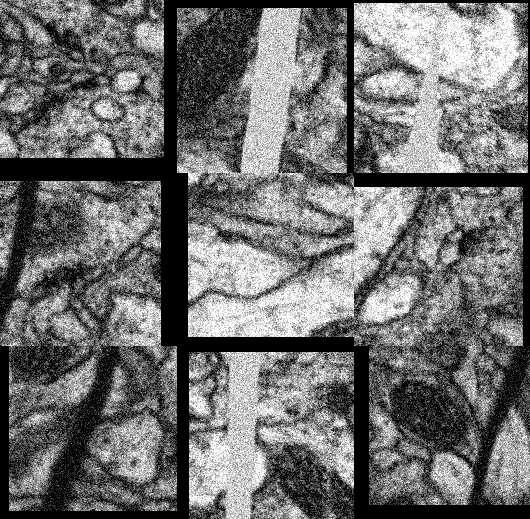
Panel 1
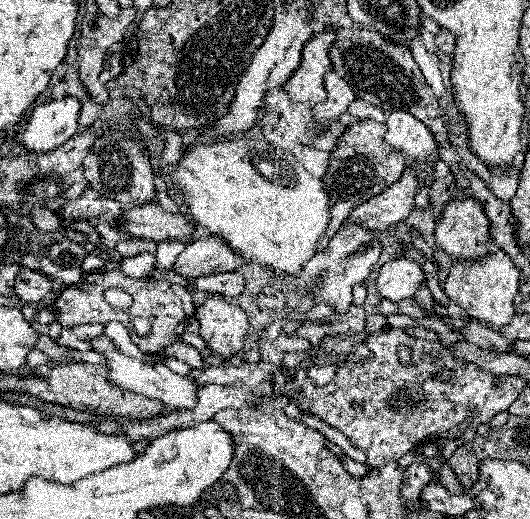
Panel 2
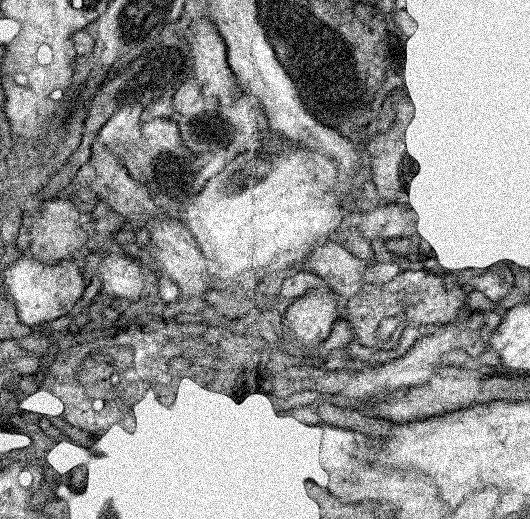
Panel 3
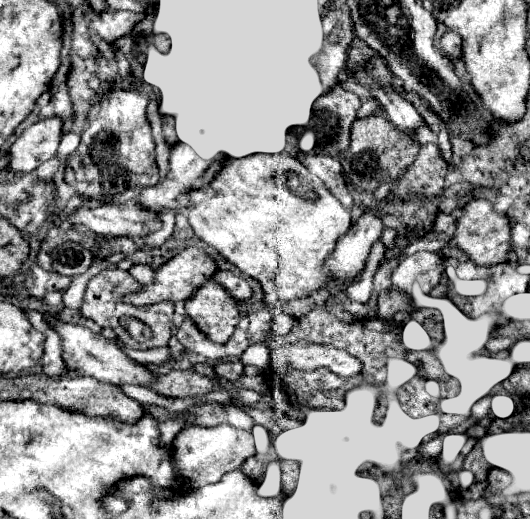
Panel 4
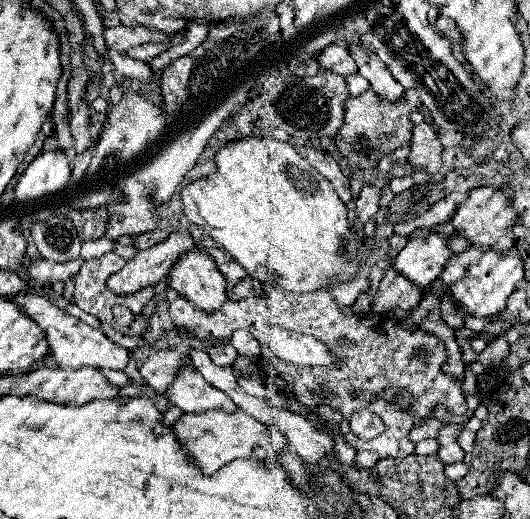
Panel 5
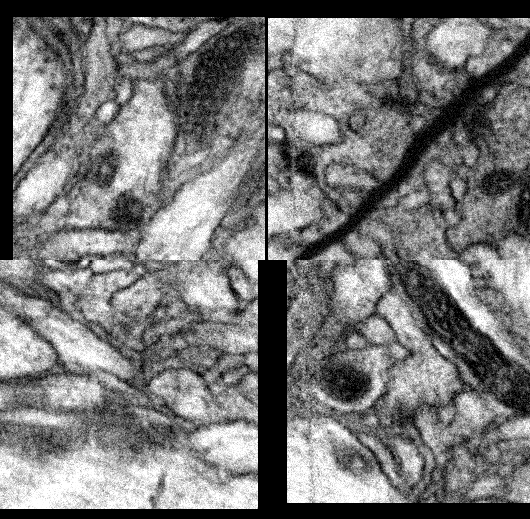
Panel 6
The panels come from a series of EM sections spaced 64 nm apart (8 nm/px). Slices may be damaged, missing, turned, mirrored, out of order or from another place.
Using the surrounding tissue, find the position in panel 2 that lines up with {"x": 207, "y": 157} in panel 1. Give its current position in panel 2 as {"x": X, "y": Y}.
{"x": 217, "y": 149}

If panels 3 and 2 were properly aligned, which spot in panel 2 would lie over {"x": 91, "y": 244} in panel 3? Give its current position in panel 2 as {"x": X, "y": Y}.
{"x": 438, "y": 244}

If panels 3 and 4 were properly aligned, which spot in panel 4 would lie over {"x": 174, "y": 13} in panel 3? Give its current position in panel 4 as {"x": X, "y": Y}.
{"x": 355, "y": 13}

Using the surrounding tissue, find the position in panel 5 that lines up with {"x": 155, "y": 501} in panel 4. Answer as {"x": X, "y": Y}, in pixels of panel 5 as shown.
{"x": 151, "y": 493}

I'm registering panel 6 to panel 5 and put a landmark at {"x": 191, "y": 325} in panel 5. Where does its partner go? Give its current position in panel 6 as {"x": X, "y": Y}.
{"x": 204, "y": 346}

